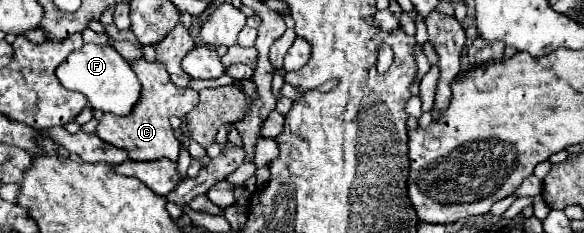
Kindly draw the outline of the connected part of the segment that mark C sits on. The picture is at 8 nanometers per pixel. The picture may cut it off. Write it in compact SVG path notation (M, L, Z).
M144 58L136 60L132 64L132 68L136 70L136 76L142 84L142 96L136 104L136 108L132 110L130 116L112 116L112 114L104 114L96 134L106 140L108 144L114 144L116 148L122 148L128 152L130 160L160 160L160 158L168 158L172 162L178 160L178 152L180 152L180 142L174 136L174 128L170 126L170 118L178 116L180 120L186 120L186 114L192 112L192 108L196 108L198 104L198 92L192 88L178 88L170 82L170 76L166 72L164 66L160 66L160 62L146 62Z

